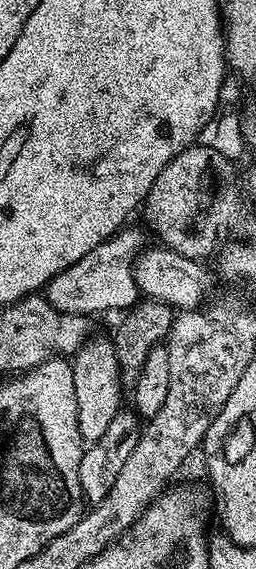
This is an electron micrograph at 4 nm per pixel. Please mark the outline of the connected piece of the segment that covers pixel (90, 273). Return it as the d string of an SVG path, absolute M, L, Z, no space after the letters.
M127 225L116 232L111 239L105 239L96 249L84 253L76 265L56 273L44 288L44 297L60 313L76 313L95 317L101 311L122 311L133 308L139 302L140 292L134 280L134 260L147 246L148 240L133 225Z

